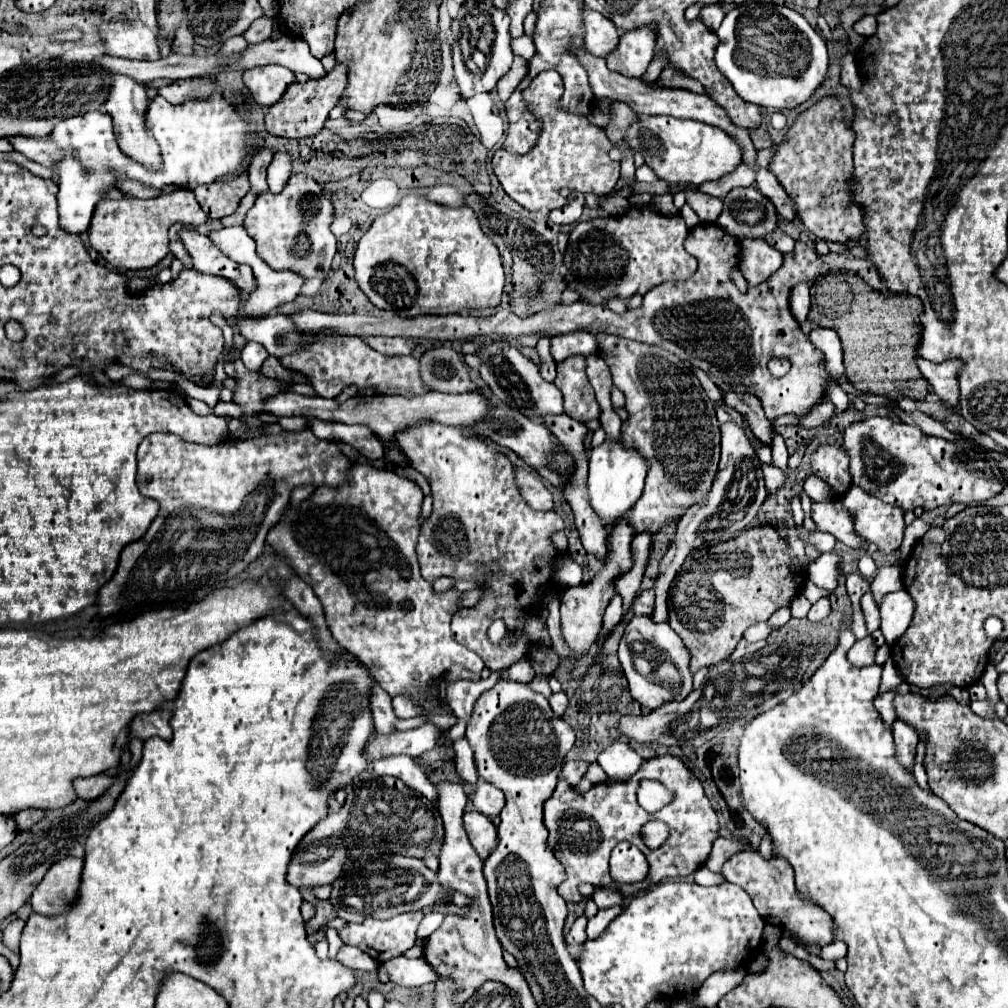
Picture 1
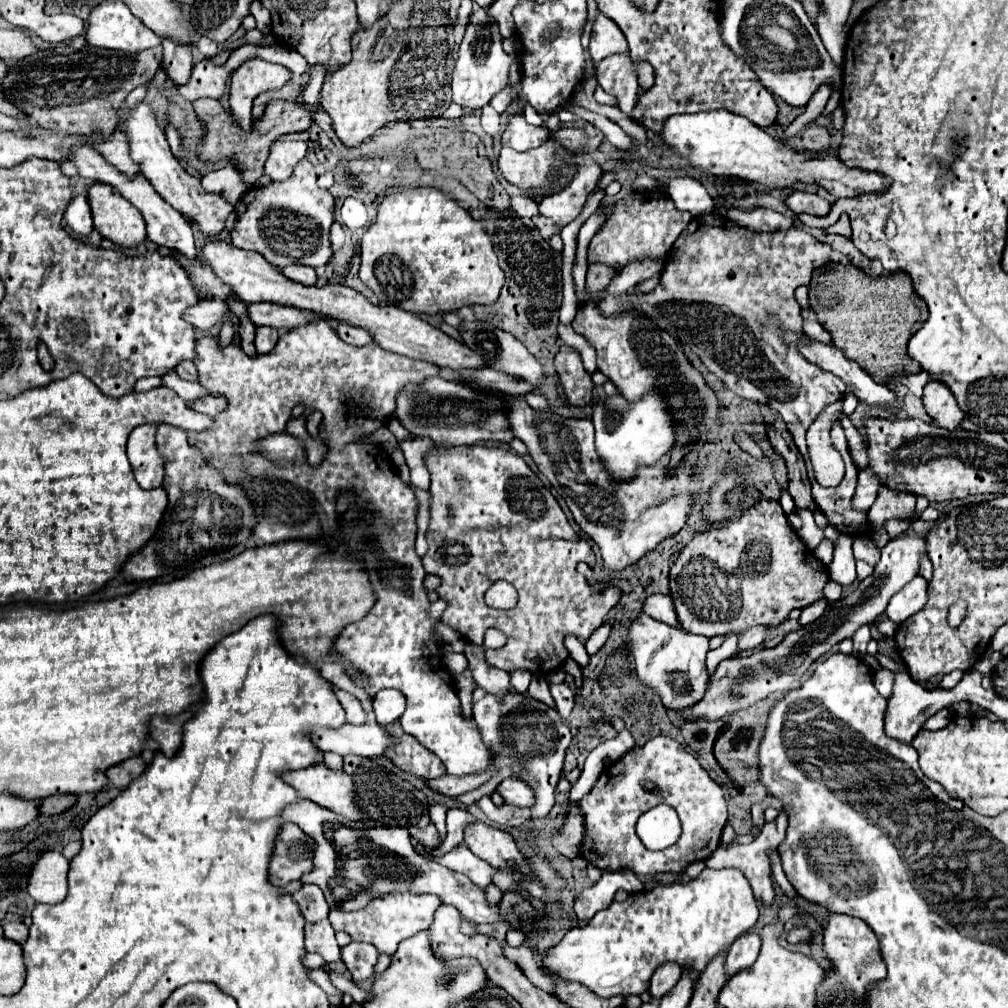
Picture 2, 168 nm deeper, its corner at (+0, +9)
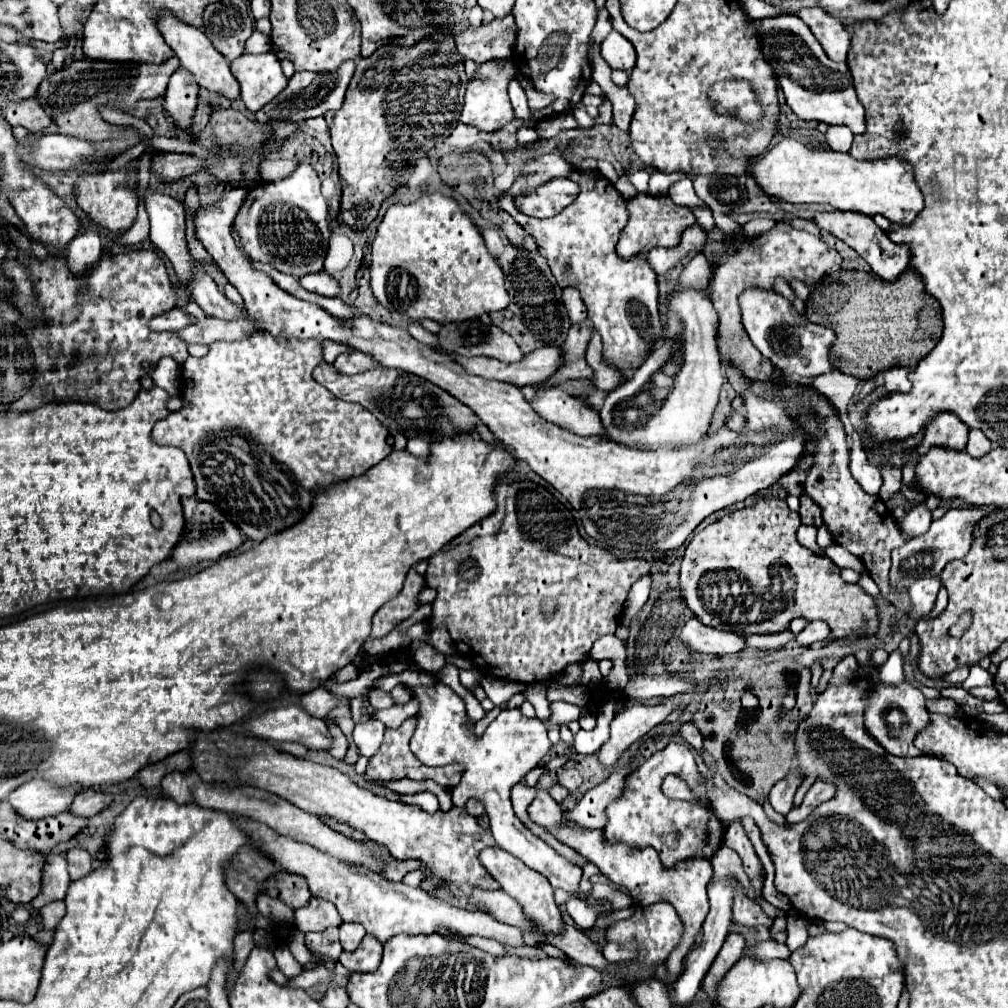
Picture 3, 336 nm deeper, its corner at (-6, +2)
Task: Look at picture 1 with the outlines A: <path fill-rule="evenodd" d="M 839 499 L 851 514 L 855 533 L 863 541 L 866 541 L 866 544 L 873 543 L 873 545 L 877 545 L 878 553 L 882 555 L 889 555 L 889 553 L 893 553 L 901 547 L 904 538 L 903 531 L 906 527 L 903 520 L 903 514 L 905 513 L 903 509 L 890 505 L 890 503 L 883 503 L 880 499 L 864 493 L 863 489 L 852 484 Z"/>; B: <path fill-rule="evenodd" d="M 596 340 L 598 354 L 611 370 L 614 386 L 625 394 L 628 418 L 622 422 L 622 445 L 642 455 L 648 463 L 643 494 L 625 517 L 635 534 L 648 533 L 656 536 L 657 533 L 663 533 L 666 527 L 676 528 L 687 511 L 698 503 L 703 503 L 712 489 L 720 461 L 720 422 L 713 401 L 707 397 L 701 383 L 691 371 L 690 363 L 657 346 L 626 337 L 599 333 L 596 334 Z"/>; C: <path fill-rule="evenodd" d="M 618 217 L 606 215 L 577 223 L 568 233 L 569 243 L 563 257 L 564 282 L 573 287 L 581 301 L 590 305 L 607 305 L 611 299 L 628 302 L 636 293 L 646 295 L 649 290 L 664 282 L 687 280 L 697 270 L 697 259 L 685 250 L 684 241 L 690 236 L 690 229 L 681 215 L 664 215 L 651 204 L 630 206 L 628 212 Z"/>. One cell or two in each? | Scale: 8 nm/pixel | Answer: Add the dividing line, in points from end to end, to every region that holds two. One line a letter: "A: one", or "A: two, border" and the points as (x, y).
A: one
B: one
C: one

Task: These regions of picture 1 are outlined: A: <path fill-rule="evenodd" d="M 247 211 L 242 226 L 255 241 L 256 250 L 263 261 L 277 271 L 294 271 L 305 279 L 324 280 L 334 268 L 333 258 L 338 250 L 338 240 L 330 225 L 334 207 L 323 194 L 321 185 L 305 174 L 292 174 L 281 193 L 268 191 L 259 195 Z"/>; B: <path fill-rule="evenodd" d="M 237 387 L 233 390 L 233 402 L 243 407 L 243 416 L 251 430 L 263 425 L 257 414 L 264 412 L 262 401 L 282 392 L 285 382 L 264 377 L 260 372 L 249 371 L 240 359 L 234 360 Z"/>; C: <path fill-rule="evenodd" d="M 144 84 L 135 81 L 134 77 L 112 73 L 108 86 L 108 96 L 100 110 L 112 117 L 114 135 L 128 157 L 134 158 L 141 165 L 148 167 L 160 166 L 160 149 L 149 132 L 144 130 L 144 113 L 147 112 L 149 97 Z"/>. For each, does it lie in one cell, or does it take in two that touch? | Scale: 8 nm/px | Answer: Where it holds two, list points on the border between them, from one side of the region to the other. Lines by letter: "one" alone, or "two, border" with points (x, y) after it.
A: one
B: one
C: one

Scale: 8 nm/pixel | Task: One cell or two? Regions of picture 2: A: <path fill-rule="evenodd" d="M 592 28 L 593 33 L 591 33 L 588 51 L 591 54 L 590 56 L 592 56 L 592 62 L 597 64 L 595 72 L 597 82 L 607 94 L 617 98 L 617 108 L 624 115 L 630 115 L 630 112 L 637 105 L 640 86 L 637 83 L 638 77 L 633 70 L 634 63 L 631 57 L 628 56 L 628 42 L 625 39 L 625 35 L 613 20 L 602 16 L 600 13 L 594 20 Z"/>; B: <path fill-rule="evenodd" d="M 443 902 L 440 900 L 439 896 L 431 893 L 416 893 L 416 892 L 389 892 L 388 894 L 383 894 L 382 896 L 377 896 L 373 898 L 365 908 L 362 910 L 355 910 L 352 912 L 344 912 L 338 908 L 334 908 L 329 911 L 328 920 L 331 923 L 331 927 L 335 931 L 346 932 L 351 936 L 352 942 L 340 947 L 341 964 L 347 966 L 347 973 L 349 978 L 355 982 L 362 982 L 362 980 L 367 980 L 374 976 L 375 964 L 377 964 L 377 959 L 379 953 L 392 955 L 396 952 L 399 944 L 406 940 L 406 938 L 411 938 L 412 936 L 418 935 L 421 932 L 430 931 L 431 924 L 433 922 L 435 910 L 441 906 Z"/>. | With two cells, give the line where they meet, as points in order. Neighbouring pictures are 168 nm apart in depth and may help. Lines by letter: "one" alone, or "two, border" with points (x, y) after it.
A: two, border (627, 53), (608, 55), (596, 63)
B: two, border (352, 941), (367, 941), (379, 952)

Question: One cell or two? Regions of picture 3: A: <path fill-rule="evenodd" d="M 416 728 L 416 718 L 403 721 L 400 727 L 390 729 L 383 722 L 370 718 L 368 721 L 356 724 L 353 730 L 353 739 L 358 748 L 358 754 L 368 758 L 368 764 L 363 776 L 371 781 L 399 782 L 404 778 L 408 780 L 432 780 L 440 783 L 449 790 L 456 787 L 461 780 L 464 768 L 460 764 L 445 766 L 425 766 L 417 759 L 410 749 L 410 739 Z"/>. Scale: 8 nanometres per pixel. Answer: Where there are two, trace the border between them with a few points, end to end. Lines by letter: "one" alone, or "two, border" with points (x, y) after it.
A: two, border (388, 728), (384, 731), (382, 741), (377, 750), (368, 758)

